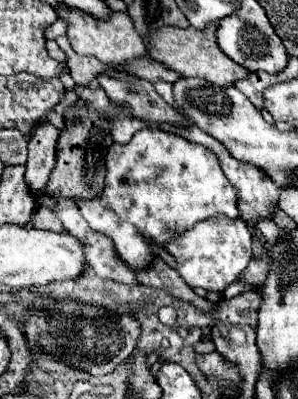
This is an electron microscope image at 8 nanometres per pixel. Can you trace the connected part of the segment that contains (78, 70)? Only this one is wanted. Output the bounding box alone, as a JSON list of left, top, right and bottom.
[58,38,106,84]

